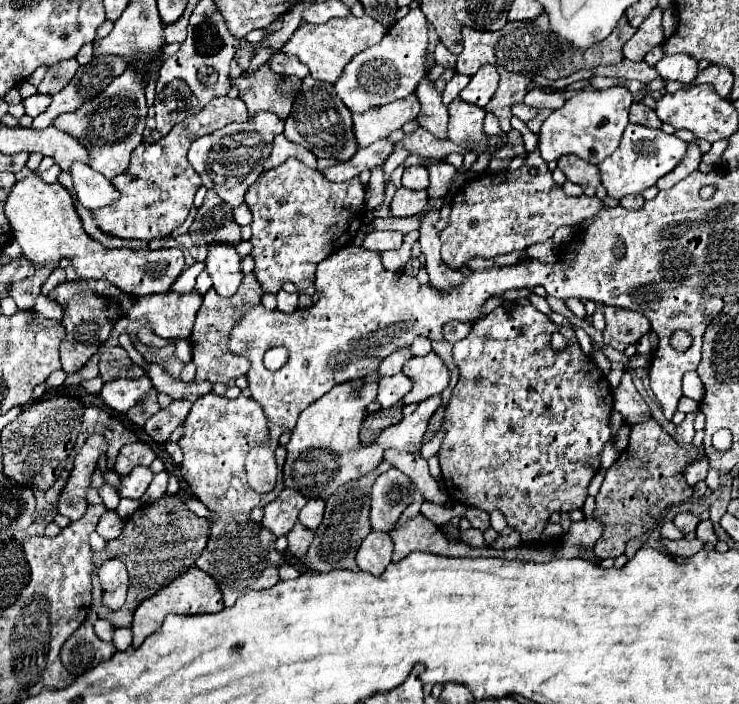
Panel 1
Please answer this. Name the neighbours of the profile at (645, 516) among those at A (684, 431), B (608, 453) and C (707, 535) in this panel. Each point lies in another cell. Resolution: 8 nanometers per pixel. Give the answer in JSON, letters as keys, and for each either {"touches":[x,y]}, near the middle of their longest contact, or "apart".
{"A":{"touches":[678,442]},"B":{"touches":[614,462]},"C":"apart"}

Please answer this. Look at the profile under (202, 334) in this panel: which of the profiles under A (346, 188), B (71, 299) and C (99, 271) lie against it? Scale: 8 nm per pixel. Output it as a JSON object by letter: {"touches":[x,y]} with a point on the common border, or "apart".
{"A":{"touches":[257,282]},"B":"apart","C":"apart"}

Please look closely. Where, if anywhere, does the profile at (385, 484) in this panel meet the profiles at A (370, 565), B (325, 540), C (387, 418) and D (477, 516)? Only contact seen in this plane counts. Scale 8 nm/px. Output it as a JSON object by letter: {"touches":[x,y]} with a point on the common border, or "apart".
{"A":{"touches":[380,530]},"B":{"touches":[369,497]},"C":"apart","D":"apart"}

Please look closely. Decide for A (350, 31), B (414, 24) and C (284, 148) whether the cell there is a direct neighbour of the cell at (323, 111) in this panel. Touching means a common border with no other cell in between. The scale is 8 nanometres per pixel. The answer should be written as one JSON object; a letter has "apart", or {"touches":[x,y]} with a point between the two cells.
{"A":{"touches":[320,80]},"B":{"touches":[341,100]},"C":{"touches":[300,144]}}

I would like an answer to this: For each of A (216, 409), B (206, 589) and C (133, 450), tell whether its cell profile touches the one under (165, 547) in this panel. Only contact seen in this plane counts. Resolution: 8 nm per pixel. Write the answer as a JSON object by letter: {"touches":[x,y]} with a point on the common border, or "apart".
{"A":{"touches":[205,545]},"B":{"touches":[156,592]},"C":"apart"}

